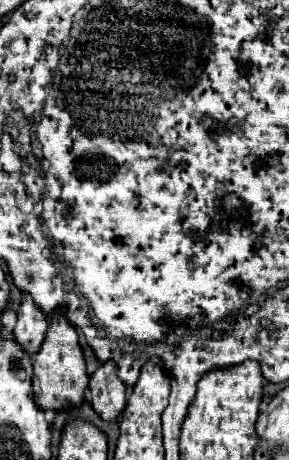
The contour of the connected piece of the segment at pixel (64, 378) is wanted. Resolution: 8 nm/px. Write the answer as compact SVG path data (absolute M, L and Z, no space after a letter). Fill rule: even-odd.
M56 310L56 314L50 316L44 342L42 342L40 350L32 356L32 360L34 360L34 378L32 378L34 400L42 410L46 410L46 408L62 410L62 408L82 404L86 386L90 392L84 354L82 354L82 348L78 342L76 328L68 322L68 318L64 318L64 314L60 314L60 310Z

